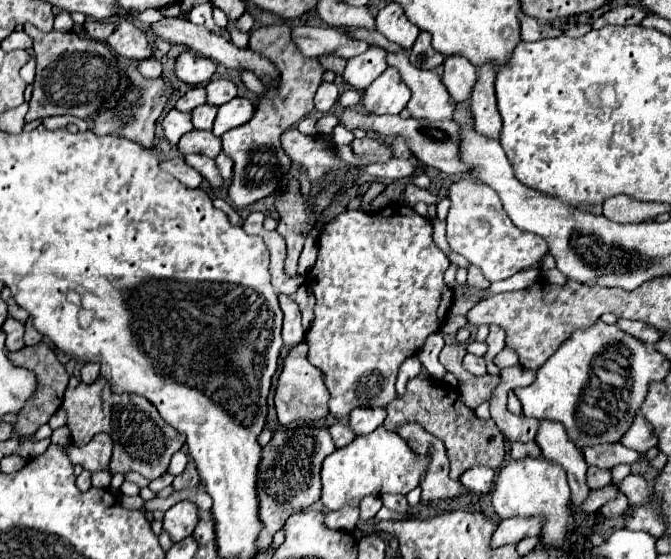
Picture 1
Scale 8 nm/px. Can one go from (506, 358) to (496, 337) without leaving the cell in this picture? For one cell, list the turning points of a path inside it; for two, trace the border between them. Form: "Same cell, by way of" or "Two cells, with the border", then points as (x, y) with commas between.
Two cells, with the border (501, 369), (494, 364), (494, 358), (506, 346)

